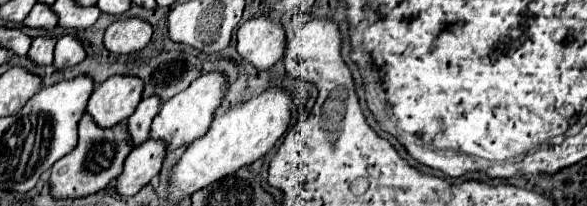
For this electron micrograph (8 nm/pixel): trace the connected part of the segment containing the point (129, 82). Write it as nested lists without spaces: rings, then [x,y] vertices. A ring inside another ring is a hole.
[[[113,75],[93,89],[87,103],[87,113],[93,115],[99,127],[111,127],[127,119],[139,105],[143,81],[133,75]]]

